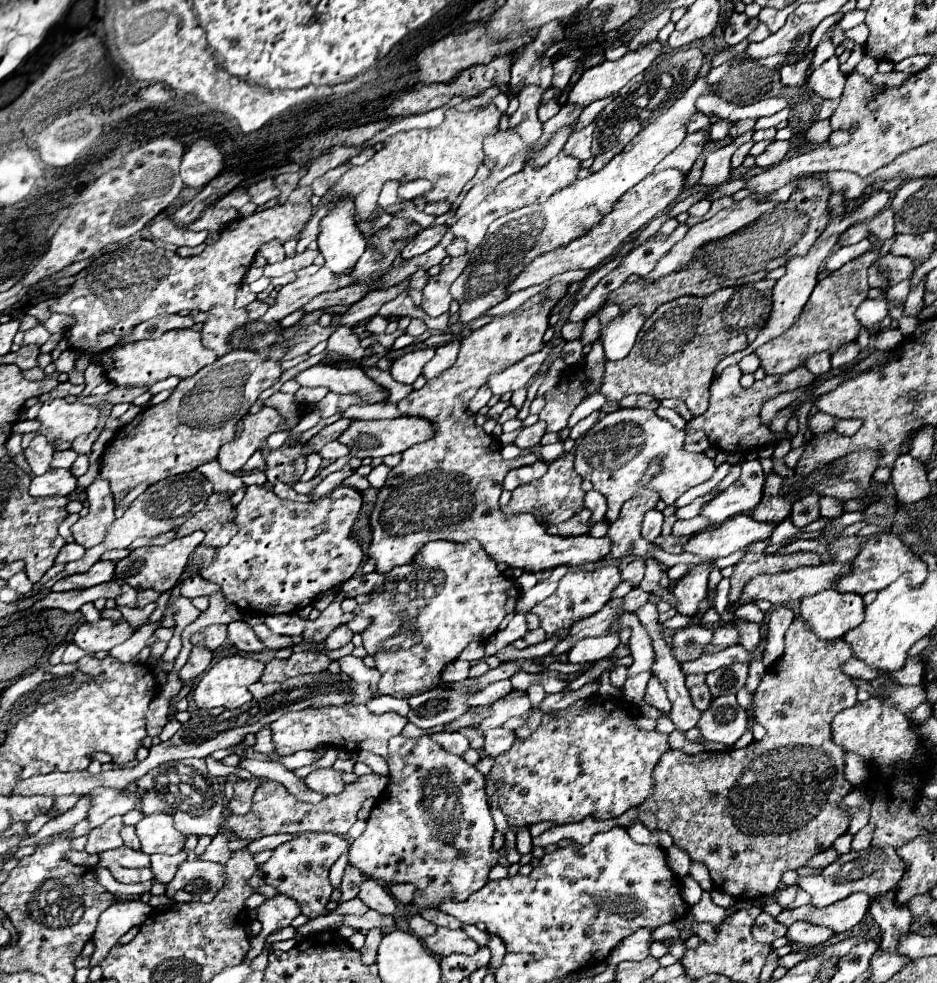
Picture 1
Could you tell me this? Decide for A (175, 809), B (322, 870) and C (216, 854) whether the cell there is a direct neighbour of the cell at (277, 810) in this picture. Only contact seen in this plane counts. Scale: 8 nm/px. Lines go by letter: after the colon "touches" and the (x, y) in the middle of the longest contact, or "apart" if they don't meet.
A: touches (223, 821)
B: touches (322, 831)
C: touches (228, 832)

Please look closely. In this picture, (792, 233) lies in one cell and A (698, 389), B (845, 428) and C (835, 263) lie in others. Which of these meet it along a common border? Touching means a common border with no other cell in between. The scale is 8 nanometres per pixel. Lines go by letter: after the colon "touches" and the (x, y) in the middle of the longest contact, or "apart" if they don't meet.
A: touches (704, 295)
B: apart
C: apart

